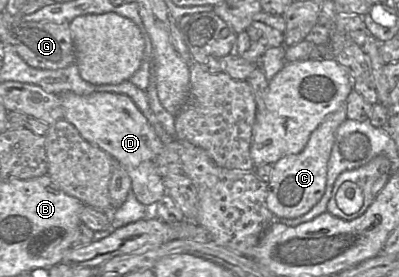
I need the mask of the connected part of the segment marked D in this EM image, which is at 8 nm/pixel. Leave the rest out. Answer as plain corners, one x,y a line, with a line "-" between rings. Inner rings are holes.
65,92
56,95
59,95
63,106
63,119
71,123
86,141
107,152
124,167
131,178
131,189
140,203
152,205
165,195
163,178
155,167
155,158
163,143
129,96
111,92
89,95

